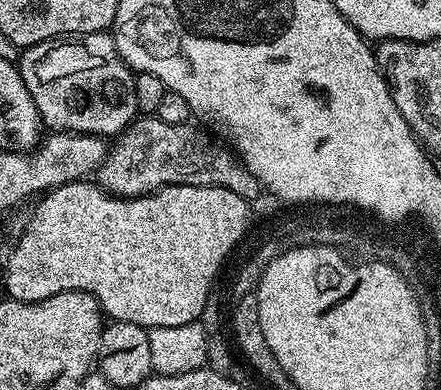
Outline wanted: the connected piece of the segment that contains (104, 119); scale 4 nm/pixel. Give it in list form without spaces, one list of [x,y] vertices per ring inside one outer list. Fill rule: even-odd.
[[[112,33],[62,36],[50,38],[48,42],[40,42],[34,46],[26,46],[19,54],[19,69],[23,84],[27,84],[27,92],[31,92],[31,100],[35,100],[35,108],[41,114],[42,123],[50,131],[116,136],[138,117],[133,83],[135,74],[119,56]]]

